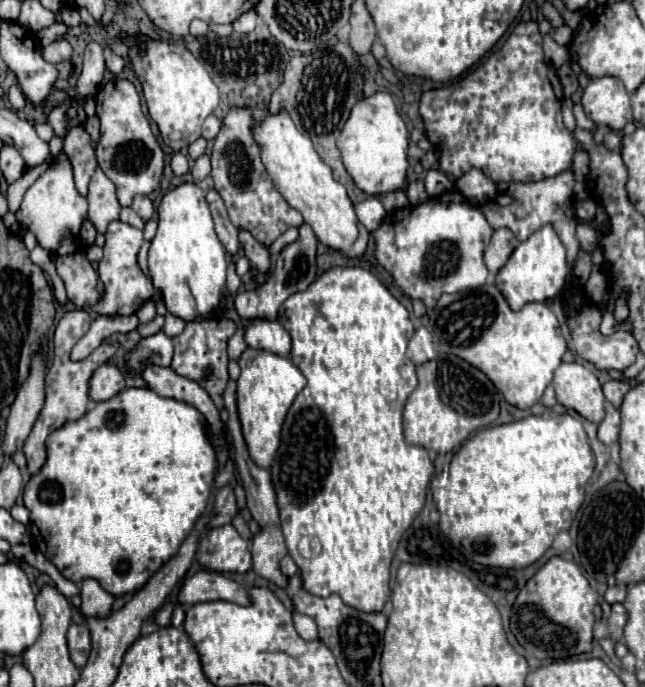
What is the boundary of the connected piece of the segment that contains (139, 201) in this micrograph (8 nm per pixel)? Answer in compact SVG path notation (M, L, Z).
M136 195L130 207L132 207L132 209L134 209L134 211L144 219L144 221L148 221L148 219L152 217L152 211L154 211L152 201L150 201L146 195Z

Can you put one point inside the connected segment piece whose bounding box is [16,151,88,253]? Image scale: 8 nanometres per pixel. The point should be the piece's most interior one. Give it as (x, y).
(52, 209)

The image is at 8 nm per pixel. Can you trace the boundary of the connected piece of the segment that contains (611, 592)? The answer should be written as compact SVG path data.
M614 585L613 587L608 587L604 595L605 602L610 605L614 603L623 603L626 599L626 587L624 585Z

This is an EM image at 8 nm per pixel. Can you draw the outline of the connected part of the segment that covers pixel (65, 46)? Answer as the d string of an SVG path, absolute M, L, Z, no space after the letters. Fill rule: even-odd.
M58 39L58 41L50 43L50 45L46 45L42 49L42 55L44 55L44 59L48 63L54 63L56 65L56 63L62 63L62 61L68 61L70 59L72 47L70 47L70 43L66 39Z

